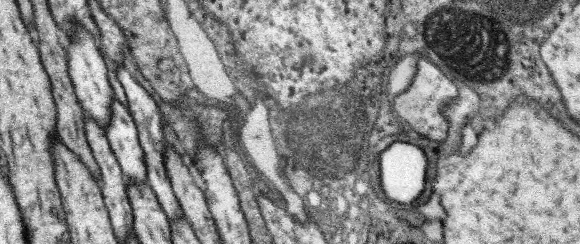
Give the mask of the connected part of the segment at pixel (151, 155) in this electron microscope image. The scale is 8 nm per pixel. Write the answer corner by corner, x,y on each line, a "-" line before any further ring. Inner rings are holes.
119,66
117,76
124,88
124,94
127,98
128,111
131,113
138,130
138,139
144,152
144,159
147,168
147,184
156,194
159,204
162,206
162,209
169,218
169,222
174,221
183,214
179,201
174,195
171,182
169,181
169,176
167,175
167,170
164,165
164,148
167,146
167,143
165,143
165,139
163,137
161,115
158,114
157,102
151,96
151,93
148,93
147,89
144,86
141,86
136,79
131,76
131,73
127,71
125,66

